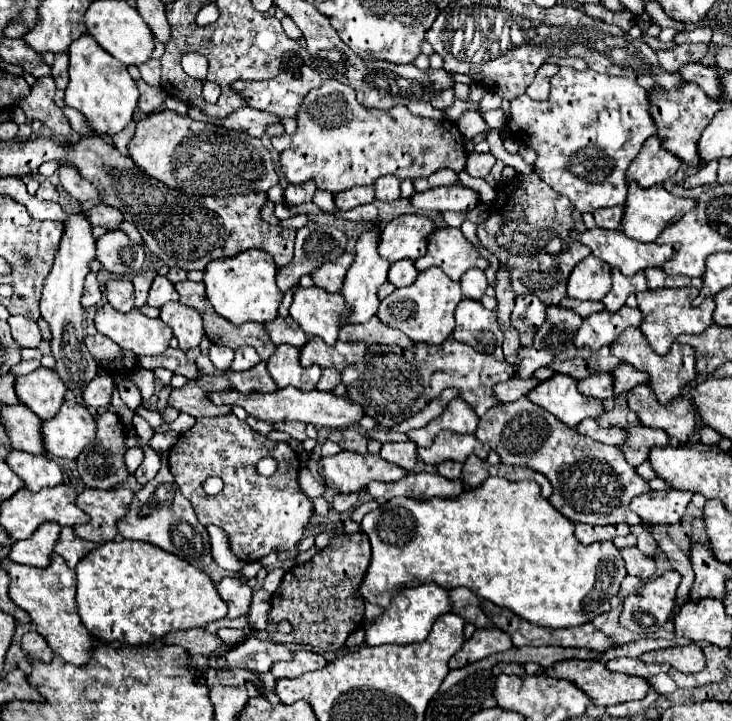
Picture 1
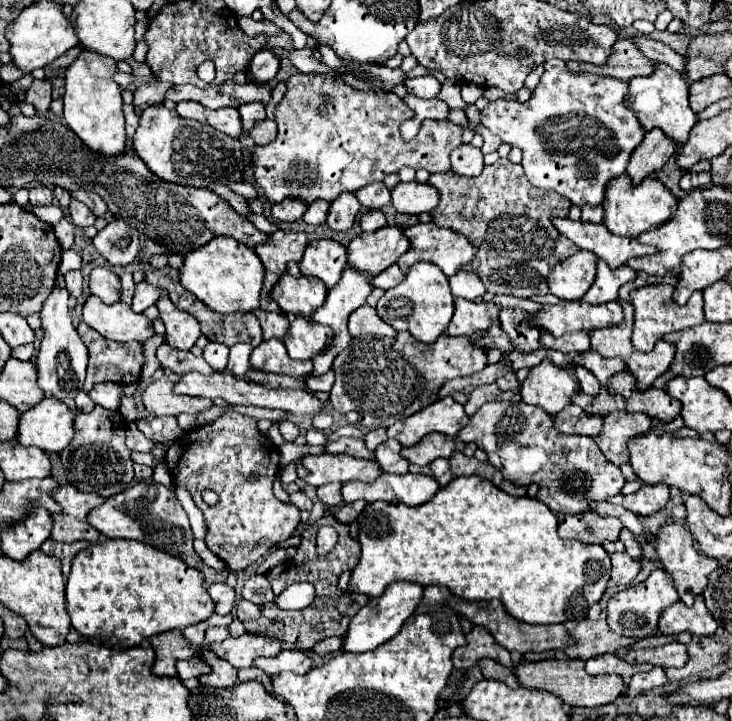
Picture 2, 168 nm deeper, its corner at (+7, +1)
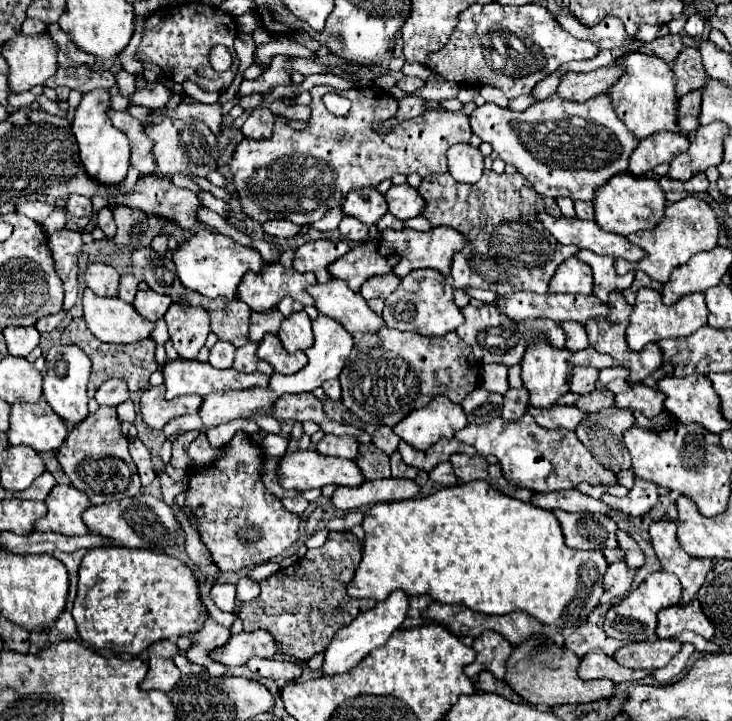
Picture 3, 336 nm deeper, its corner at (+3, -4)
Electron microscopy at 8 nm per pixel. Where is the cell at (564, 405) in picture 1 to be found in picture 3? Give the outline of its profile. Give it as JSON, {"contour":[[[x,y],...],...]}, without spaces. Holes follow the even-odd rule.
{"contour":[[[538,336],[536,340],[532,340],[526,348],[526,354],[520,362],[522,366],[522,380],[524,386],[530,392],[530,404],[536,408],[548,408],[552,404],[556,404],[556,400],[568,392],[568,376],[572,376],[572,364],[566,360],[570,352],[568,350],[558,350],[554,348],[546,336]]]}

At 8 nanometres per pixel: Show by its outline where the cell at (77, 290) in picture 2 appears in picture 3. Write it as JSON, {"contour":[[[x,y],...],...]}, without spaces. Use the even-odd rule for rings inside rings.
{"contour":[[[60,230],[48,238],[56,274],[64,282],[64,308],[72,308],[78,300],[78,254],[82,248],[80,236],[82,234],[74,230]]]}

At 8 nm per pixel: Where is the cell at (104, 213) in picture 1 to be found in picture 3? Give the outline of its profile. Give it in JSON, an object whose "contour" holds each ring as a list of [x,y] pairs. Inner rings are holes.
{"contour":[[[70,194],[70,198],[66,200],[66,212],[76,218],[82,218],[82,216],[92,218],[92,202],[90,202],[90,198]]]}

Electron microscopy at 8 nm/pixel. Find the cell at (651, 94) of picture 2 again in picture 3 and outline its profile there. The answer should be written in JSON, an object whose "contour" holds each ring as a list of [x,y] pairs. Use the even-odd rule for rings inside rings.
{"contour":[[[642,52],[624,54],[620,58],[620,64],[624,68],[624,74],[610,86],[608,96],[612,100],[618,118],[628,126],[628,130],[638,140],[660,130],[680,132],[676,126],[676,102],[678,102],[678,96],[674,92],[676,78],[670,66],[664,60]]]}

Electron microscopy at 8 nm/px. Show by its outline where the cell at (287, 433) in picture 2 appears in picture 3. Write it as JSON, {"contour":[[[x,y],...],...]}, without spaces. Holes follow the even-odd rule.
{"contour":[[[268,434],[262,442],[262,450],[270,456],[282,458],[286,454],[286,448],[288,448],[288,438],[282,434]]]}

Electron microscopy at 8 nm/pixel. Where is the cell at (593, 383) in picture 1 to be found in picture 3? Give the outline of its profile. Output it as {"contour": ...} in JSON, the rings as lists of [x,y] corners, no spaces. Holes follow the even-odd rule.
{"contour":[[[576,366],[568,388],[570,388],[570,392],[576,392],[576,394],[588,394],[588,392],[592,392],[596,388],[594,386],[596,380],[598,380],[598,370],[596,368]]]}

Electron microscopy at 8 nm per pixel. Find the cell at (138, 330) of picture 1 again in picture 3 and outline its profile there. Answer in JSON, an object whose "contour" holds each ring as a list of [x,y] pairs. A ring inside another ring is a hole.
{"contour":[[[86,288],[82,308],[90,332],[102,342],[130,344],[140,338],[148,338],[154,330],[150,320],[142,318],[132,304],[120,300],[118,296],[102,298]]]}

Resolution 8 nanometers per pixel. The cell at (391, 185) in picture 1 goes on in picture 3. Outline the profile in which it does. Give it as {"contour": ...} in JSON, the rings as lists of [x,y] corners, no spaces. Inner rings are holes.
{"contour":[[[364,188],[364,190],[352,190],[346,196],[346,202],[342,206],[344,216],[358,218],[366,226],[376,226],[376,222],[388,212],[388,204],[384,202],[384,196],[376,188]]]}

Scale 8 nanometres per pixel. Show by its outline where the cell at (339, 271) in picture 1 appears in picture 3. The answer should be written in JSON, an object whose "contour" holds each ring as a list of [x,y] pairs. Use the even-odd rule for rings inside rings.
{"contour":[[[310,240],[296,248],[292,266],[298,272],[312,272],[318,282],[328,282],[328,264],[350,250],[342,240]]]}

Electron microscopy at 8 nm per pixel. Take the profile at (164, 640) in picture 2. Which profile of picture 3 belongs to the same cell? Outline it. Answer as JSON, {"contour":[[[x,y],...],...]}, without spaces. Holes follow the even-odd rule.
{"contour":[[[160,640],[148,648],[150,670],[140,682],[140,690],[162,690],[170,692],[180,678],[180,670],[174,664],[174,656],[180,654],[178,646],[170,640]]]}

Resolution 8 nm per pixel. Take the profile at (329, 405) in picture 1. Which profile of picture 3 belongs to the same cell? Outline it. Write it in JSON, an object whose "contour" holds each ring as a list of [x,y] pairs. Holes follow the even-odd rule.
{"contour":[[[176,358],[176,360],[166,360],[166,364],[162,366],[162,376],[164,376],[164,386],[166,386],[166,398],[176,398],[182,394],[200,394],[206,396],[210,392],[216,390],[226,390],[226,388],[236,388],[236,390],[244,390],[244,388],[252,388],[252,386],[266,386],[268,378],[262,372],[252,372],[252,374],[244,374],[238,372],[234,368],[226,368],[226,370],[218,370],[212,368],[210,362],[200,362],[200,360],[184,360],[184,358]]]}

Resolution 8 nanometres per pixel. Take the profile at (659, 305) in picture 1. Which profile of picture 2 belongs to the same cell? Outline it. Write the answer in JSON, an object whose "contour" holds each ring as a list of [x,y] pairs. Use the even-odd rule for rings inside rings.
{"contour":[[[660,283],[660,285],[646,285],[642,289],[634,289],[630,291],[630,301],[634,305],[634,333],[632,333],[632,345],[638,349],[638,351],[652,351],[656,341],[660,341],[666,333],[672,333],[672,331],[682,331],[682,329],[688,329],[688,327],[694,327],[694,325],[700,325],[704,323],[704,311],[702,311],[702,293],[694,293],[690,299],[688,299],[688,305],[680,307],[676,305],[674,301],[674,287],[672,285],[666,285],[666,283]]]}

